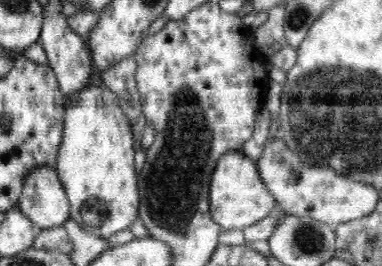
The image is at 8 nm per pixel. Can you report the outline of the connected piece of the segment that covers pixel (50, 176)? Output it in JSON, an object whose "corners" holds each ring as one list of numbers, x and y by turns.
{"corners":[[35,164,25,176,18,208,39,231,63,227,70,220,70,203,55,168]]}

